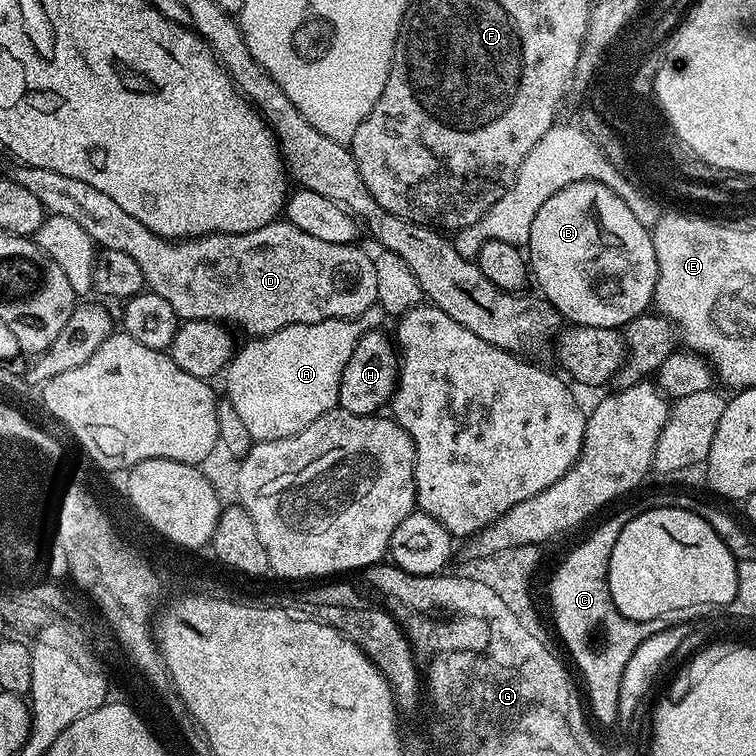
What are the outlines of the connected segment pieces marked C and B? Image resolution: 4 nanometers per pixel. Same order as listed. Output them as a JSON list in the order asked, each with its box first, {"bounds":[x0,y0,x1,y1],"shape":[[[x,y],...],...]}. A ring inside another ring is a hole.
[{"bounds":[548,512,658,725],"shape":[[[620,512],[604,520],[581,544],[564,556],[548,584],[548,600],[552,603],[552,620],[562,643],[568,647],[584,684],[588,687],[591,719],[600,724],[615,725],[619,718],[619,690],[622,674],[638,646],[658,631],[651,620],[631,620],[614,606],[608,585],[608,563],[614,542],[622,534],[629,513]]]},{"bounds":[526,180,658,329],"shape":[[[597,180],[570,182],[570,186],[562,186],[558,194],[542,202],[530,226],[526,259],[534,284],[536,280],[544,299],[573,325],[623,329],[635,316],[643,316],[649,311],[656,295],[658,258],[654,254],[650,229],[634,218],[634,210],[630,210],[614,190]]]}]

